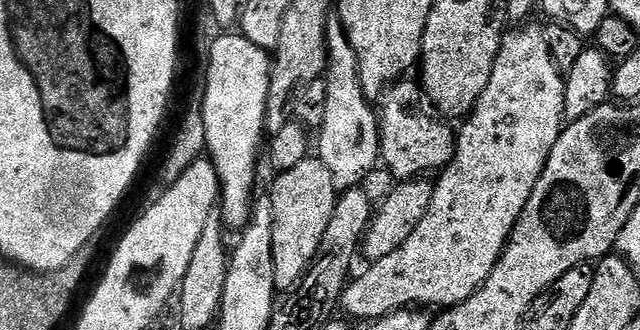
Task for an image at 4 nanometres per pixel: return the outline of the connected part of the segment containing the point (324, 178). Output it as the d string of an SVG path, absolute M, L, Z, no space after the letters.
M310 158L291 166L291 170L276 173L273 193L267 199L273 207L273 261L275 286L278 293L292 292L305 278L316 261L323 242L323 234L335 214L339 189L331 178L331 170L319 158Z

